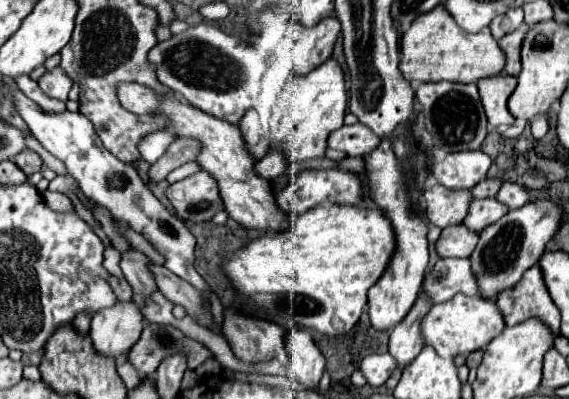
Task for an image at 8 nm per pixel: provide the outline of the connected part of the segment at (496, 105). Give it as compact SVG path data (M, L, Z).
M492 75L492 79L480 79L478 89L480 89L480 99L488 117L488 123L492 127L508 125L514 123L514 117L510 115L506 101L516 89L516 77L514 75Z

